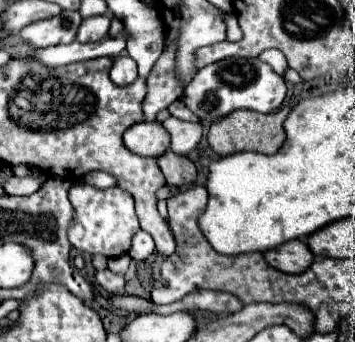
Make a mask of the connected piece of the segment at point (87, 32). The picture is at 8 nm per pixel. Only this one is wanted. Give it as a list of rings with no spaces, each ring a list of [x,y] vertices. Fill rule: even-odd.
[[[93,16],[93,18],[85,18],[77,30],[77,40],[79,42],[97,42],[101,40],[107,30],[109,30],[111,18],[109,16]]]

